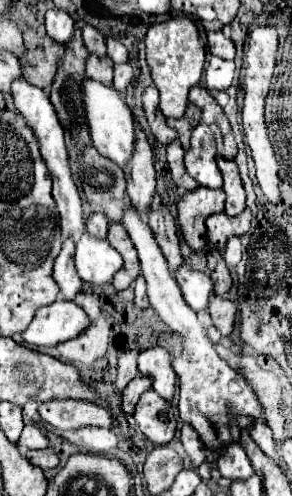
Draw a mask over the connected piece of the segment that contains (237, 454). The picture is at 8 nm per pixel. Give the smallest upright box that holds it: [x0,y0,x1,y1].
[220,444,254,480]

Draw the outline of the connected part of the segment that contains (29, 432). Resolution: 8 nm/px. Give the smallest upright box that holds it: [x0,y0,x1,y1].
[18,424,48,450]

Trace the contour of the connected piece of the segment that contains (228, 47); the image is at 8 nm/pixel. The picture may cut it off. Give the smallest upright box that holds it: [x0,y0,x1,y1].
[208,32,234,60]

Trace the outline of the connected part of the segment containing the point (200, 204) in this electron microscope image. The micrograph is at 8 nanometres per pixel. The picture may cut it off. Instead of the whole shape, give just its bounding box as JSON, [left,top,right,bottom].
[178,186,224,250]

